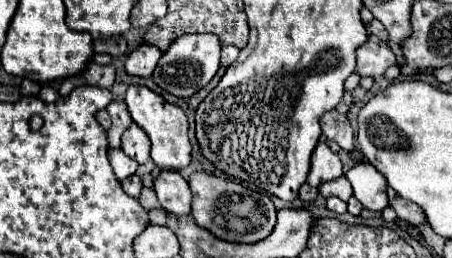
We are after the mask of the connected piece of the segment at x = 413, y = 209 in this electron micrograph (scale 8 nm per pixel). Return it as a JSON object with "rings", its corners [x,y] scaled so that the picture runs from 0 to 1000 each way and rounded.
{"rings":[[[881,764],[881,771],[867,771],[863,795],[872,802],[876,833],[881,833],[885,849],[894,849],[894,857],[903,857],[903,864],[912,864],[912,872],[934,872],[934,864],[942,864],[942,833],[938,833],[934,810],[925,810],[925,795],[916,795],[912,779],[898,779],[898,771]]]}

